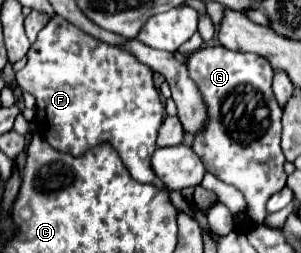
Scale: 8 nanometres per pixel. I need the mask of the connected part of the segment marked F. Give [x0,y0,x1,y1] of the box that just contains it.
[16,16,166,184]

